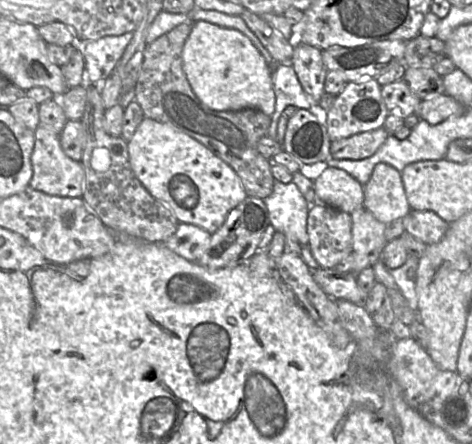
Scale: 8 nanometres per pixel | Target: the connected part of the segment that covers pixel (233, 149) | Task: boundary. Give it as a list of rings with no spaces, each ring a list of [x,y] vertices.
[[[190,20],[181,23],[146,45],[143,52],[141,70],[134,89],[134,100],[142,108],[144,117],[170,123],[206,146],[235,171],[247,195],[264,200],[273,191],[274,178],[270,169],[272,160],[265,158],[259,153],[257,143],[260,138],[267,135],[271,117],[256,108],[213,110],[196,97],[182,69],[182,50],[191,32],[193,23]]]

